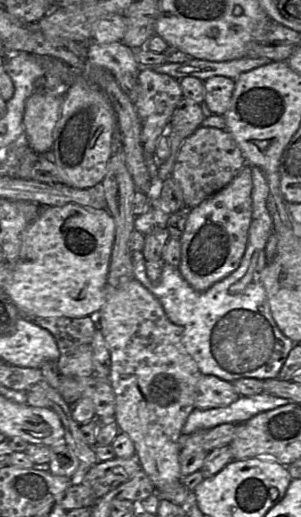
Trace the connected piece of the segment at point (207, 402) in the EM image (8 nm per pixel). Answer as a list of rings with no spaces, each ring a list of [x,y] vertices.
[[[202,374],[197,383],[194,404],[198,409],[225,407],[239,398],[233,383]]]

